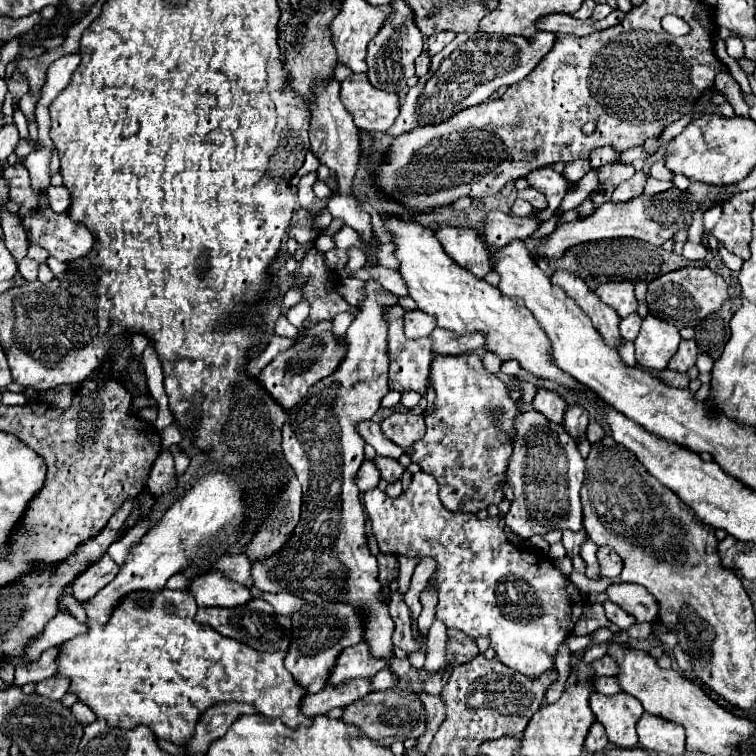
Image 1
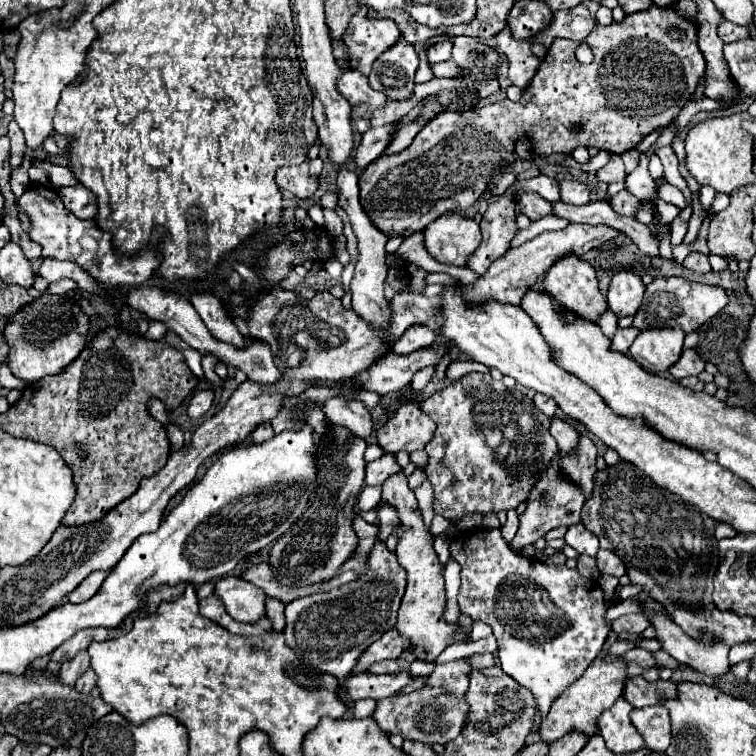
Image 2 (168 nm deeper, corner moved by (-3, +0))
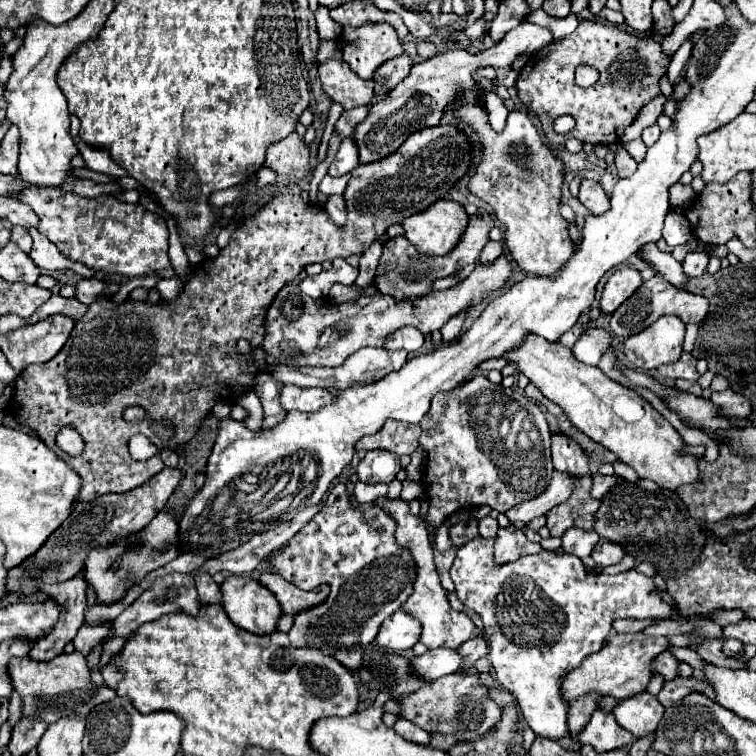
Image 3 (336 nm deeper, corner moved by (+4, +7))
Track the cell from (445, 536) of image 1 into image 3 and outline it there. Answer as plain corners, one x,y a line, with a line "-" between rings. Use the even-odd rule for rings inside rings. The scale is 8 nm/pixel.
476,537
458,549
454,565
450,569
458,599
466,609
480,615
484,623
484,635
488,639
490,653
486,655
492,663
500,685
514,693
522,717
532,731
546,739
568,737
568,701
560,693
562,679
568,671
576,669
584,657
602,649
606,635
616,619
670,619
672,607
660,597
652,577
638,571
626,571
618,575
604,575
588,571
576,555
558,555
556,551
540,551
536,555
520,557
520,561
496,565
494,563
494,541

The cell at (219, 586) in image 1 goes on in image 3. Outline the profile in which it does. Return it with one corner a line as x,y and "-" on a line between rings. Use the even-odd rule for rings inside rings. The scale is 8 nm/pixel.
232,575
222,583
224,609
232,623
250,633
274,633
282,617
274,593
250,577

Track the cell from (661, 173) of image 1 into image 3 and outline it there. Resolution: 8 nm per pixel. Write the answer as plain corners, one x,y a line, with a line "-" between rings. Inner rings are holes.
634,139
634,141
626,143
626,149
628,149
628,155
632,155
632,159
636,159
636,163
640,163
646,155
646,145
642,143
642,139

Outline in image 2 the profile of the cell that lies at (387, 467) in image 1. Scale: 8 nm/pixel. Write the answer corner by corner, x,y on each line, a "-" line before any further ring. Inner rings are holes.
395,472
387,484
383,484
383,500
399,510
401,524
407,528
401,542
397,544
397,560
407,570
407,588
405,596
401,600
399,616
397,616
397,632
409,640
413,656
417,656
423,662
435,662
435,658
451,644
455,642
457,624
447,624
443,618
445,608
445,586
443,586
443,568
437,560
437,554
431,544
431,536
423,526
421,516
417,516
413,510
417,506
413,490
407,486
405,472

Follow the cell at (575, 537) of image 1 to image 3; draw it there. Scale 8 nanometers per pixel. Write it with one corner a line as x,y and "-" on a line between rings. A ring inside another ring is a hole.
570,529
564,537
562,537
562,549
566,553
572,553
580,559
588,557
592,553
592,547
596,545
600,537
594,531
582,531
582,529

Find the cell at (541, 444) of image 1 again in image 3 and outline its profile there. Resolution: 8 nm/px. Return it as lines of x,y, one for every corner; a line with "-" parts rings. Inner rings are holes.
514,525
500,529
494,543
494,561
498,565
512,563
524,555
539,553
542,546
539,543
530,543
522,529
516,529

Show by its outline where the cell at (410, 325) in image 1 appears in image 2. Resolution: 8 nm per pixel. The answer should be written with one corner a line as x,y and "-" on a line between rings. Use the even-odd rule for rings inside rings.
413,324
403,332
403,336
393,344
395,354
411,354
419,348
427,348
437,340
437,334
429,328
423,328
423,324

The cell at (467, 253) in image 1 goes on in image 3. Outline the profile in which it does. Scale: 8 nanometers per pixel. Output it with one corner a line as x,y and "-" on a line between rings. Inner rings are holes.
440,199
424,213
412,215
402,221
404,235
412,245
426,255
446,255
458,243
468,215
464,207
450,199

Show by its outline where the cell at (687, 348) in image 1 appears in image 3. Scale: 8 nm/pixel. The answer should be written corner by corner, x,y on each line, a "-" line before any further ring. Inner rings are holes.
682,353
682,357
672,363
672,365
662,365
658,367
658,373
668,379
688,379
688,381
698,381
698,371
696,371
696,359
692,353

